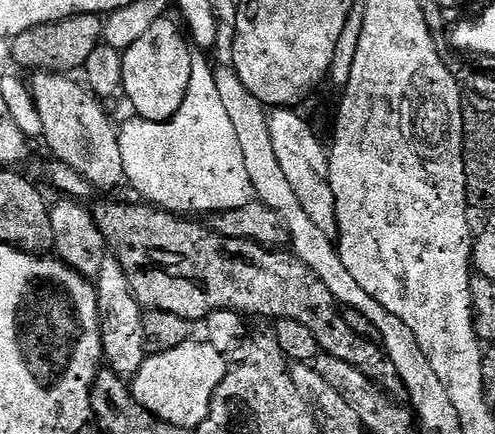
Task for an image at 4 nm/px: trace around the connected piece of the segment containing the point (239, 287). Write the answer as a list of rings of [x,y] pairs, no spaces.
[[[145,202],[138,204],[102,204],[93,209],[95,222],[106,240],[107,249],[113,259],[120,262],[124,274],[128,278],[128,286],[132,286],[132,294],[136,294],[138,303],[143,309],[164,311],[176,314],[191,322],[205,321],[208,314],[216,310],[232,310],[250,316],[274,316],[278,320],[300,322],[316,338],[319,349],[332,358],[340,358],[340,362],[348,362],[360,374],[382,389],[391,400],[406,400],[406,387],[400,382],[400,374],[396,374],[396,366],[392,366],[392,358],[379,345],[368,342],[348,326],[343,309],[337,300],[332,298],[328,286],[304,266],[289,251],[263,248],[251,240],[240,238],[224,238],[211,232],[209,227],[197,224],[197,219],[187,218],[182,214],[165,212]]]

